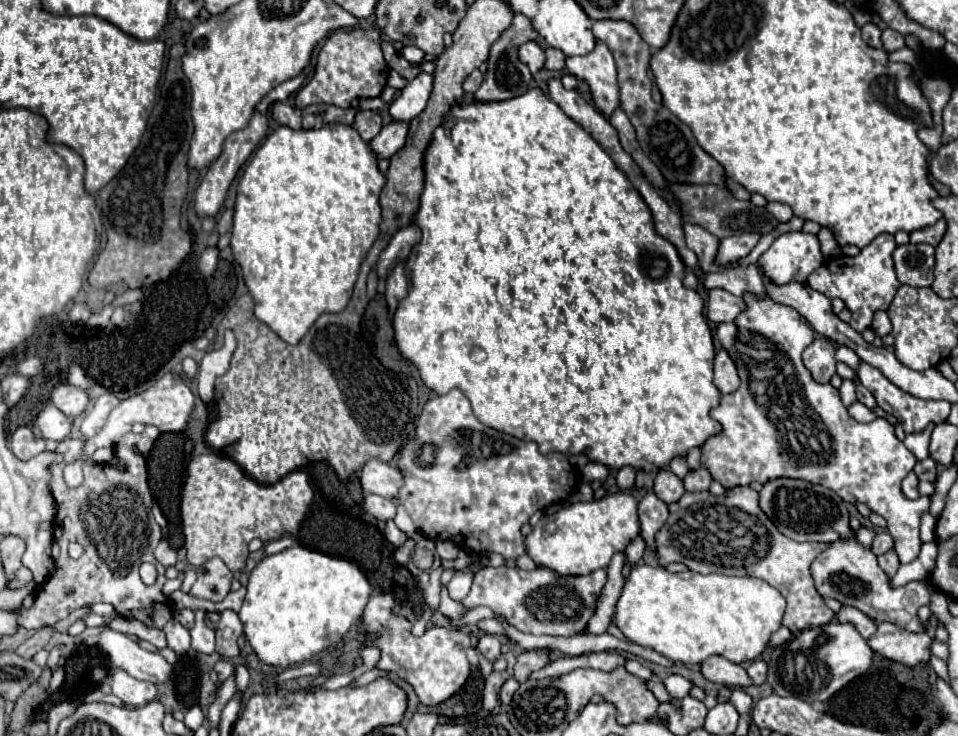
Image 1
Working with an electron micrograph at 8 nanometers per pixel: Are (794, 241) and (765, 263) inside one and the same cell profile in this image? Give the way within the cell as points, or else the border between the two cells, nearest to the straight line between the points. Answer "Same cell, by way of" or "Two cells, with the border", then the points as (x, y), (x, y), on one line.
Same cell, by way of (780, 255)

